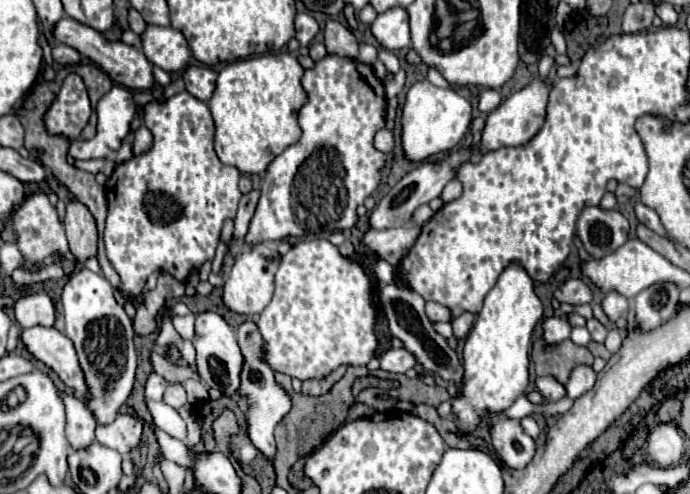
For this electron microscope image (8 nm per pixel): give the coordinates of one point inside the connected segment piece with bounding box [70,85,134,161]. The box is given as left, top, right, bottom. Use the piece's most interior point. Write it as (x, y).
(115, 110)

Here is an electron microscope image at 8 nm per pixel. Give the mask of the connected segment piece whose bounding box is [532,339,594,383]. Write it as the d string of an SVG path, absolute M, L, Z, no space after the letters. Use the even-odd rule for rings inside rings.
M536 339L532 349L532 361L536 375L550 375L558 383L566 383L574 365L578 363L594 363L594 355L570 339L562 341L554 351L544 351L544 341Z

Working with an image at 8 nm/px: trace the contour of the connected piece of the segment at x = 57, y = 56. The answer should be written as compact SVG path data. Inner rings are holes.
M54 43L54 47L52 47L52 59L58 65L74 65L74 63L82 61L82 55L76 49L72 49L72 47L64 45L64 43Z

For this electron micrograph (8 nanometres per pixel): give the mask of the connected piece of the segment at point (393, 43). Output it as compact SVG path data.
M394 7L394 9L388 9L386 13L376 15L370 29L372 29L372 35L376 37L376 41L390 51L410 47L408 13L402 7Z

